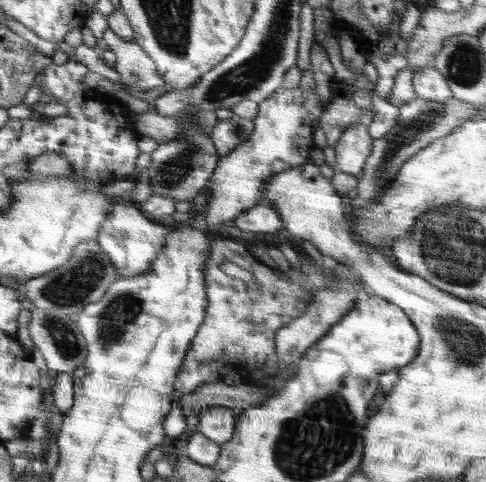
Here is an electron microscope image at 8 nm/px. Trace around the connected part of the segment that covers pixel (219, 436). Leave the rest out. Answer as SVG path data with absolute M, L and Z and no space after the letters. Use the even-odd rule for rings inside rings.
M212 406L199 414L199 419L200 423L195 432L202 433L211 441L220 444L232 438L237 424L234 411L227 407Z

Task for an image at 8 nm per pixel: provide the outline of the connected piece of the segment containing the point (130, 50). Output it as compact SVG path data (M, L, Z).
M112 30L104 31L103 38L116 55L115 66L112 71L115 76L132 90L146 91L156 86L165 85L160 77L154 60L135 41L124 42Z

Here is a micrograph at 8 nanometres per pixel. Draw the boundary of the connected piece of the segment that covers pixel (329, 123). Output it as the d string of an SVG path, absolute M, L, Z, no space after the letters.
M335 98L320 116L319 126L324 130L328 146L333 147L341 140L342 132L352 124L368 126L374 120L374 104L369 108L358 107L351 99Z

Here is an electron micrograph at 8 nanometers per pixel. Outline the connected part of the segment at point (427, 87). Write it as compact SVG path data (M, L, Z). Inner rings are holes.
M433 66L415 71L412 82L416 96L424 101L429 100L435 103L442 103L452 98L448 83Z

